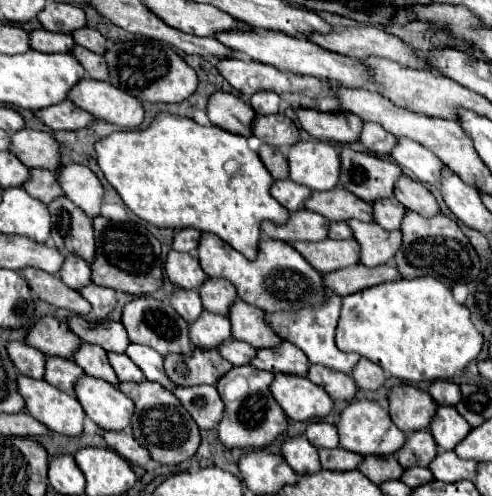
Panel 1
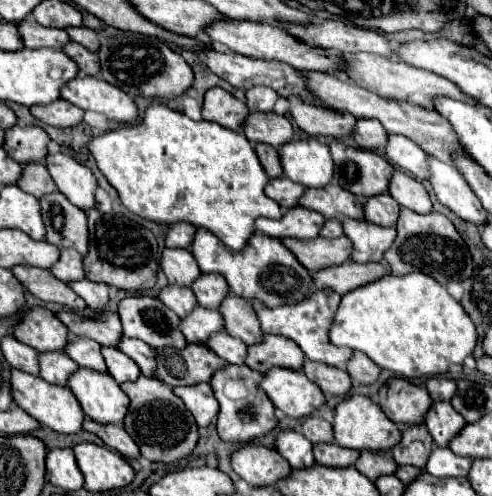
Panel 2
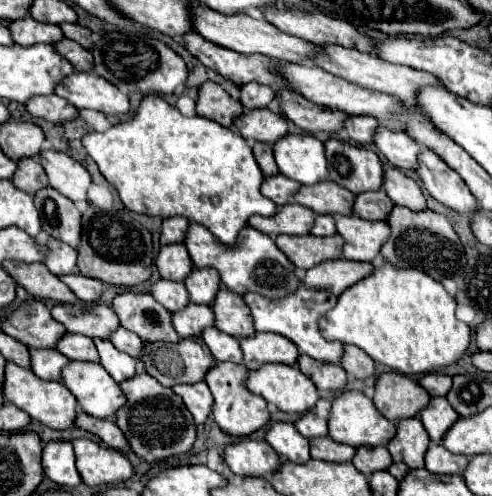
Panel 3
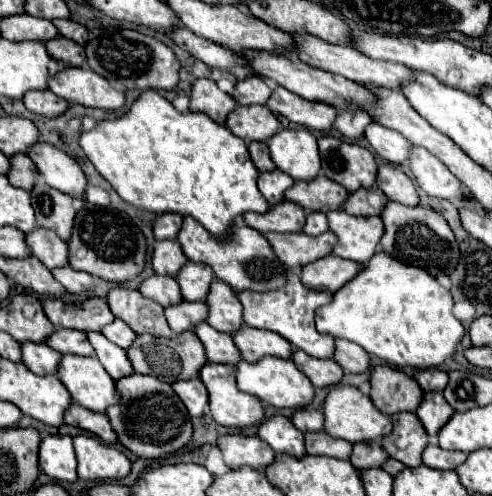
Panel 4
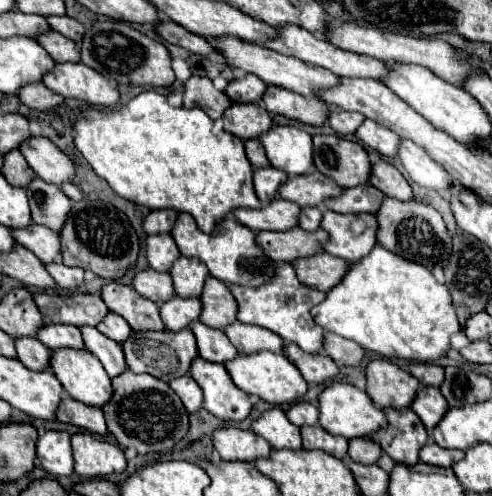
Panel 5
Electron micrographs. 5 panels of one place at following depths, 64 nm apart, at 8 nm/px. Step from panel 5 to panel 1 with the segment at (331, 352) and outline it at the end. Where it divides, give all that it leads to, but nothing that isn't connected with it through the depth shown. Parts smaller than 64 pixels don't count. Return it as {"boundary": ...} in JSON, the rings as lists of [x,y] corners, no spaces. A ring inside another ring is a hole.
{"boundary":[[[364,358],[358,360],[356,368],[352,370],[352,378],[354,378],[354,382],[356,382],[360,388],[364,388],[364,390],[376,390],[376,388],[380,388],[380,386],[384,384],[384,380],[386,380],[384,370],[382,370],[380,366],[376,366],[374,362],[364,360]]]}

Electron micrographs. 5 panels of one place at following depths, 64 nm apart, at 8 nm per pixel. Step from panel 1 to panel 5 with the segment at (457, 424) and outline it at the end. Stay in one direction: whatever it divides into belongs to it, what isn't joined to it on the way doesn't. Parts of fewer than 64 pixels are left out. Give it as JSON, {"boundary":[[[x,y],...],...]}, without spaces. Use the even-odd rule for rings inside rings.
{"boundary":[[[422,386],[410,408],[420,416],[426,430],[432,432],[436,422],[440,422],[440,418],[444,416],[444,410],[448,410],[448,404],[446,404],[446,400],[438,388]]]}

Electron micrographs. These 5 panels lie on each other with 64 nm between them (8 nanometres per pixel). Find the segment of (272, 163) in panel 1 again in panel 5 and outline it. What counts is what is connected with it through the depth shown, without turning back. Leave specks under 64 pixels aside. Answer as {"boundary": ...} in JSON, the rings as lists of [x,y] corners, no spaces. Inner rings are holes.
{"boundary":[[[256,138],[246,140],[244,146],[246,146],[246,156],[248,156],[248,160],[250,160],[250,164],[252,164],[254,168],[264,168],[264,166],[270,164],[268,158],[266,158],[264,146],[260,144],[260,140],[256,140]]]}

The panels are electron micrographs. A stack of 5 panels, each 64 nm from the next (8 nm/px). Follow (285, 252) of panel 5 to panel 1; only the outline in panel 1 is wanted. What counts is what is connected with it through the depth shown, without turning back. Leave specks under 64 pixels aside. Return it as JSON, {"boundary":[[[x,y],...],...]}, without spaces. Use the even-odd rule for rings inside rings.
{"boundary":[[[294,240],[290,244],[296,248],[308,264],[314,264],[320,274],[328,274],[338,268],[346,268],[352,264],[358,264],[360,258],[360,246],[356,240],[320,240],[316,244]]]}

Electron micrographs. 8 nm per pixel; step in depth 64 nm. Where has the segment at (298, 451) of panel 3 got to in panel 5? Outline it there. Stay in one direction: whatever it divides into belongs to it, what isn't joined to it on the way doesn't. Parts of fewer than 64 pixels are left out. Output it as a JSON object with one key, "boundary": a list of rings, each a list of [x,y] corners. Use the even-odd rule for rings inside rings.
{"boundary":[[[270,408],[260,418],[252,422],[252,430],[260,436],[264,436],[272,448],[302,448],[300,428],[296,428],[292,422],[286,420],[286,414],[282,408]]]}

